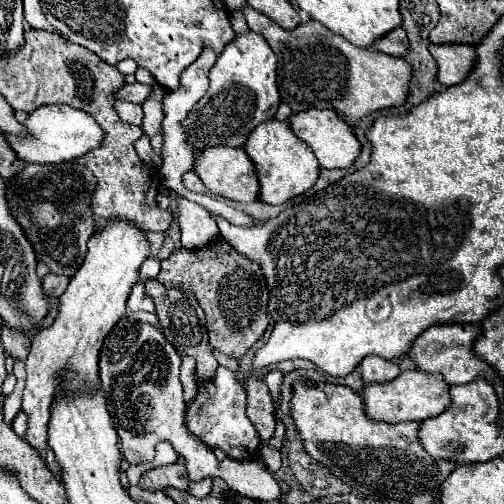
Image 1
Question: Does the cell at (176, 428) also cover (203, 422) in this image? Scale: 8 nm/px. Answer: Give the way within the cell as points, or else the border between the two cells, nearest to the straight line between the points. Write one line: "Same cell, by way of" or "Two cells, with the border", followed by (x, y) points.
Two cells, with the border (187, 405), (185, 421), (188, 432), (199, 438), (200, 442), (203, 442), (209, 449), (214, 451)

